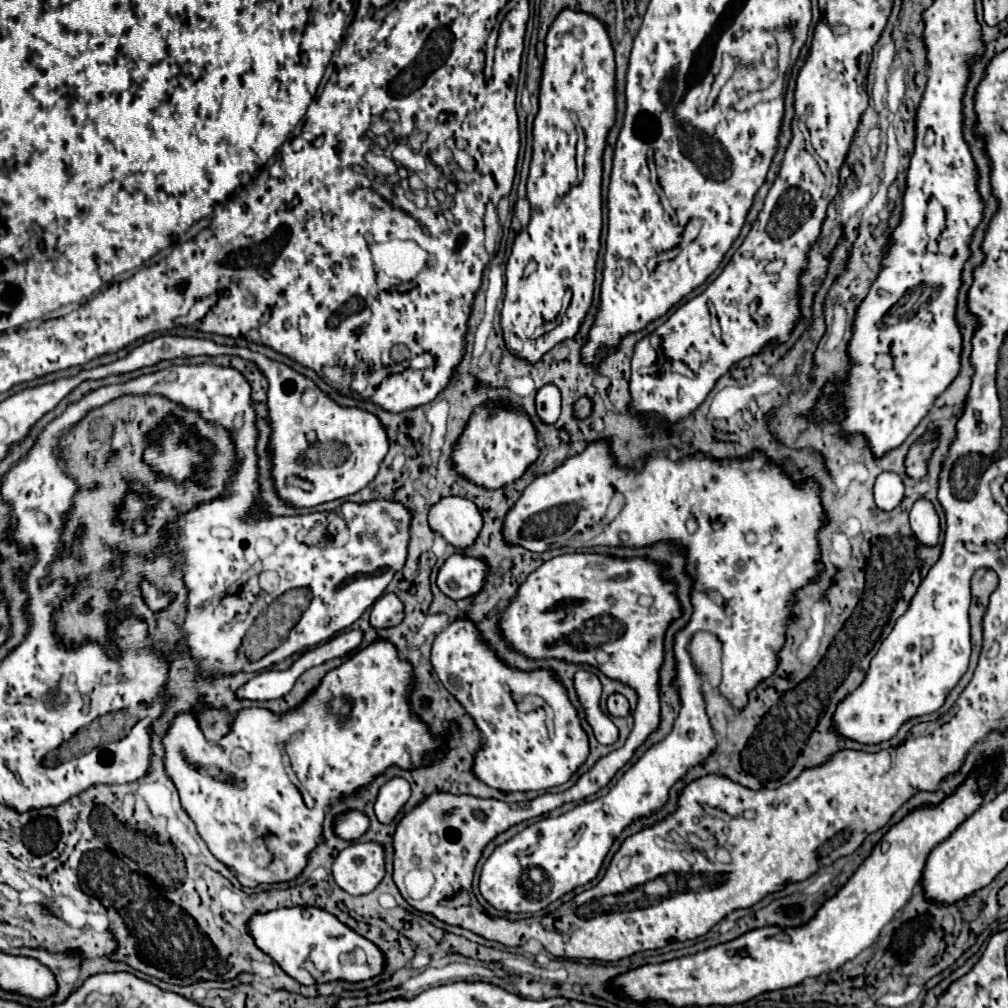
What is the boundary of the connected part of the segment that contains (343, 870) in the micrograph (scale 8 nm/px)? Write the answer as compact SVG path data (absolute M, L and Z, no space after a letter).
M376 841L346 847L336 857L332 875L334 881L350 895L370 893L386 875L384 847Z

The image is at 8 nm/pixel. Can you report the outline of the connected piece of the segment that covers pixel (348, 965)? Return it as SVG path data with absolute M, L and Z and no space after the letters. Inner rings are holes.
M286 907L280 911L258 913L250 919L248 929L256 945L302 985L328 981L358 983L380 975L386 965L384 953L372 941L364 939L332 913L318 907ZM304 961L312 961L312 965L320 971L318 979L304 969Z

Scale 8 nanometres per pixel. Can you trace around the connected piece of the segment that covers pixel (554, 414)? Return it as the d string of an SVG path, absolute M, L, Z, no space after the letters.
M544 385L536 395L536 413L544 423L554 423L560 415L560 391L552 385Z

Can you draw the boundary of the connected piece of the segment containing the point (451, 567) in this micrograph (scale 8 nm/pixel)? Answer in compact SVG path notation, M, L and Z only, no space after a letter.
M460 553L446 559L440 571L442 591L452 599L464 599L482 589L486 567L480 559L468 559Z

